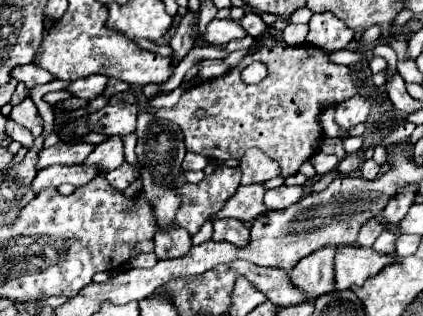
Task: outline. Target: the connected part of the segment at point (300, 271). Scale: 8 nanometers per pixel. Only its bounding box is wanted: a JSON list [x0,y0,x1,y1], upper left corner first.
[289,248,335,298]

